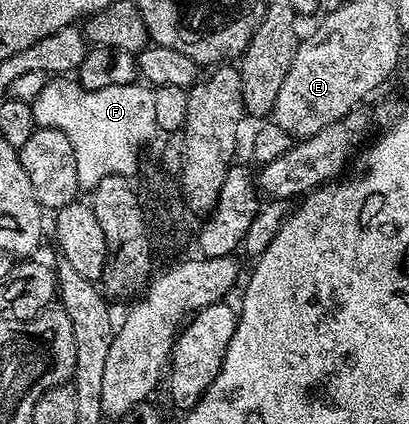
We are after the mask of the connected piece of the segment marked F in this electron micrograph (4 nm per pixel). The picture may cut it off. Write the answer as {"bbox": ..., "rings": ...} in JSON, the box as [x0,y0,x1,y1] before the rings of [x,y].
{"bbox":[31,77,154,189],"rings":[[[68,77],[53,78],[31,105],[37,127],[53,127],[70,137],[78,161],[78,185],[87,189],[108,171],[131,170],[137,147],[152,131],[154,90],[134,82],[88,91],[79,82],[70,80]]]}

